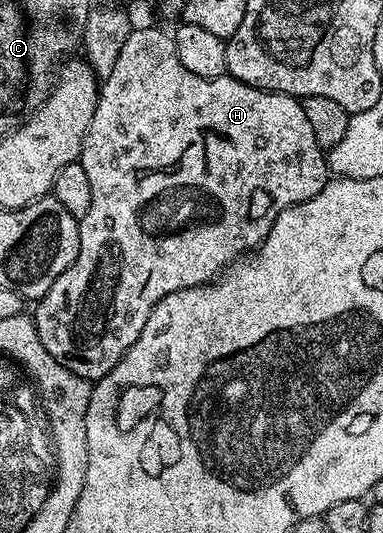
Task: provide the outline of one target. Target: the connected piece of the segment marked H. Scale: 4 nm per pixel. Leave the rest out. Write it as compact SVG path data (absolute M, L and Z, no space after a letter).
M140 26L133 27L130 38L126 38L126 46L122 46L122 54L118 54L118 62L114 62L114 70L110 70L110 74L103 77L100 84L100 97L94 110L94 118L90 118L90 130L86 130L86 138L78 162L82 166L82 170L86 170L86 174L90 177L90 210L86 210L86 214L79 217L78 220L80 226L78 254L74 263L56 279L54 286L50 286L47 294L40 297L35 305L35 308L37 308L36 312L34 311L34 319L38 330L38 338L42 338L42 346L46 346L50 358L54 358L54 362L66 366L66 370L78 374L89 382L102 379L106 374L110 374L110 370L114 370L114 366L118 366L118 362L124 357L126 350L130 350L130 346L134 346L134 342L138 342L138 334L142 334L142 326L146 326L146 318L150 318L153 306L158 302L162 302L162 298L166 298L166 294L174 294L183 288L196 288L200 284L207 284L215 280L232 261L239 260L241 256L260 247L260 244L266 238L266 234L270 234L278 214L282 214L282 210L314 198L314 194L318 194L318 190L322 190L322 186L328 183L330 179L330 169L325 149L318 146L318 138L314 138L314 130L310 126L310 121L306 118L306 110L302 110L300 100L297 97L287 96L281 92L265 92L262 88L244 84L241 80L236 80L233 76L227 74L218 78L198 78L198 74L190 74L190 70L186 70L186 66L182 66L182 62L178 58L175 39L169 33L167 36L160 28L140 28Z

